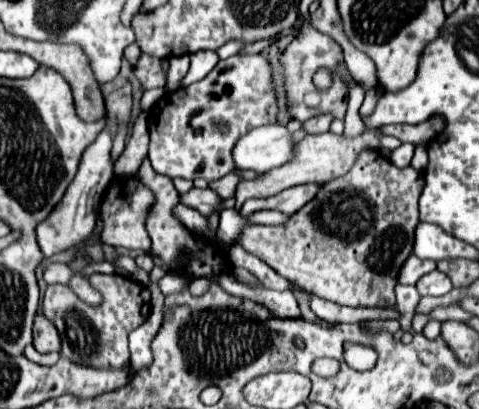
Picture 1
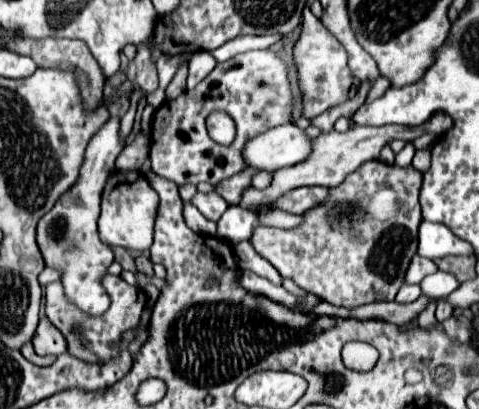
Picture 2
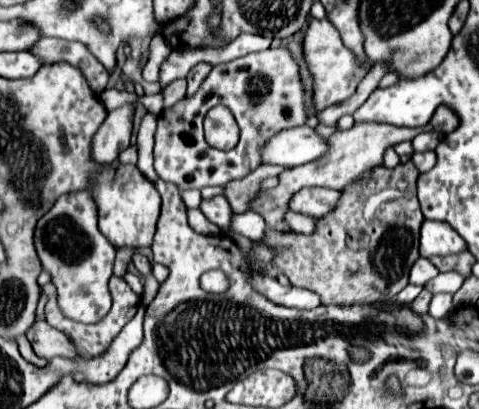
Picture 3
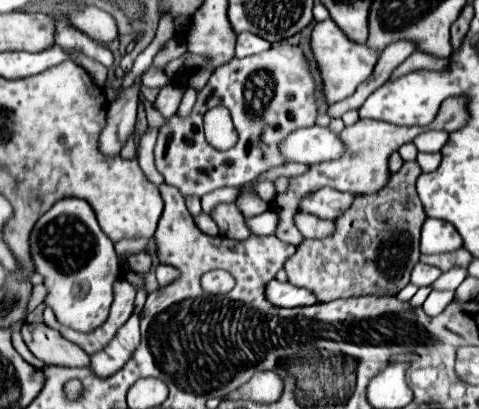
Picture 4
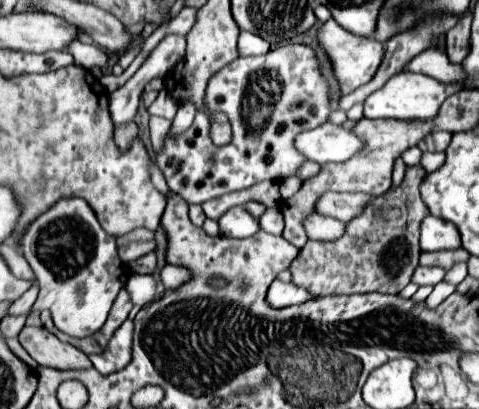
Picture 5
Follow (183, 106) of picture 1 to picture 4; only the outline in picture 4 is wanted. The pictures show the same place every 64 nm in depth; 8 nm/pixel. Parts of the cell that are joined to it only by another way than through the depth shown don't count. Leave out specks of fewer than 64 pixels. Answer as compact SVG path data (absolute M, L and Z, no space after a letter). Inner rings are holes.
M274 46L262 54L240 60L234 58L214 70L208 84L198 92L196 106L186 120L172 116L160 128L154 150L156 168L164 180L184 196L202 198L224 186L242 188L258 180L260 174L288 164L288 160L280 156L280 140L296 128L314 126L318 114L314 76L300 46ZM214 106L226 106L230 110L238 132L236 146L224 152L212 148L204 136L202 118Z

